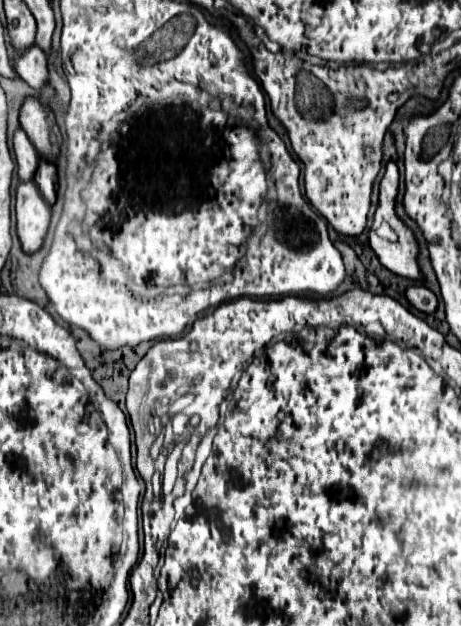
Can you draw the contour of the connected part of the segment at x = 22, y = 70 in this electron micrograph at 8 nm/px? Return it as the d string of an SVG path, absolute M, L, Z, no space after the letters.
M38 46L28 48L24 54L16 56L16 72L34 90L42 90L48 84L46 54Z

